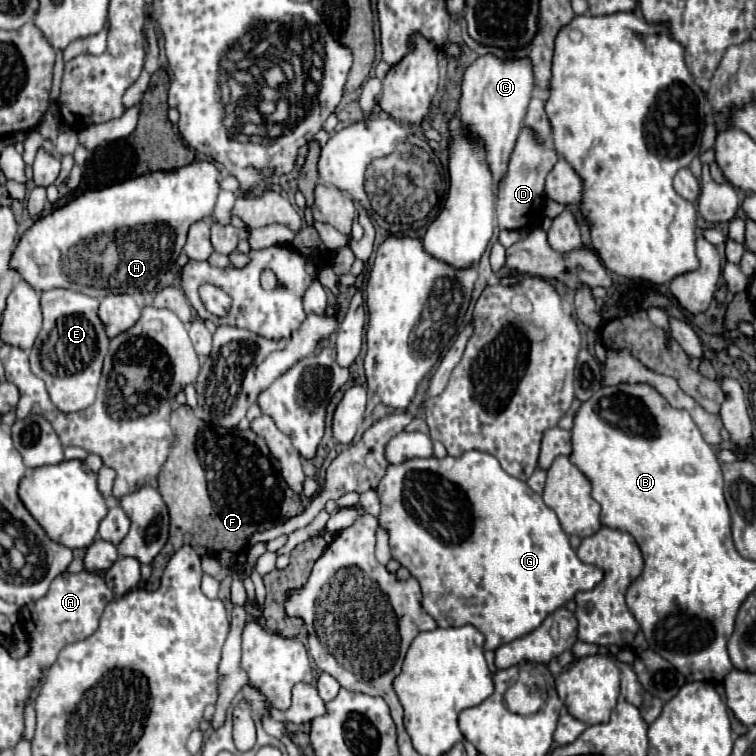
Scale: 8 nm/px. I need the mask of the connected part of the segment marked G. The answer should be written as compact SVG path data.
M468 450L458 458L446 456L442 460L438 458L410 458L406 462L400 464L390 464L384 478L380 480L378 488L376 488L378 496L380 496L380 526L388 532L388 542L390 542L390 552L392 558L400 562L400 566L404 566L420 584L422 590L422 608L438 622L438 626L448 628L448 626L464 626L464 624L472 624L476 626L482 634L484 634L484 650L496 650L502 644L508 644L532 630L536 630L542 620L554 612L556 608L564 606L568 600L574 598L576 592L580 590L592 590L602 578L602 570L592 566L592 564L584 564L576 552L572 550L566 532L562 530L556 514L552 508L548 508L542 500L540 494L536 494L534 490L530 490L530 486L510 474L506 474L500 466L500 462L486 452L478 452L478 450Z

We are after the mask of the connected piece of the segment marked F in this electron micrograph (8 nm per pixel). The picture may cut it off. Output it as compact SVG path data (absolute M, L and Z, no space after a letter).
M188 406L176 408L170 416L170 424L176 434L176 444L172 446L172 454L168 454L168 460L158 478L158 492L162 494L170 514L170 534L166 546L152 562L152 576L146 582L148 592L160 586L164 566L170 560L170 556L178 550L178 544L190 544L200 556L216 556L222 550L230 550L232 554L244 552L254 532L284 524L286 520L290 520L292 516L304 510L300 496L284 482L278 464L270 460L270 450L264 438L260 438L252 430L238 430L238 428L226 430L220 426L208 426L206 422L198 420Z

